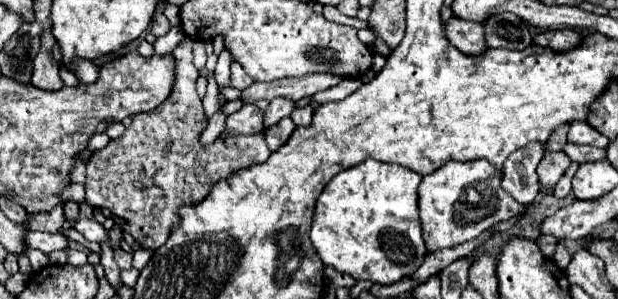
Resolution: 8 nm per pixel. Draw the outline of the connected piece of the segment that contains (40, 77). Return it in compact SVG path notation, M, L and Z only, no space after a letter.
M49 28L43 30L39 40L41 40L41 48L39 48L39 54L33 60L31 82L37 88L43 88L43 90L59 90L59 88L63 88L63 82L59 78L59 68L61 66L51 56L51 48L55 46L53 32Z

